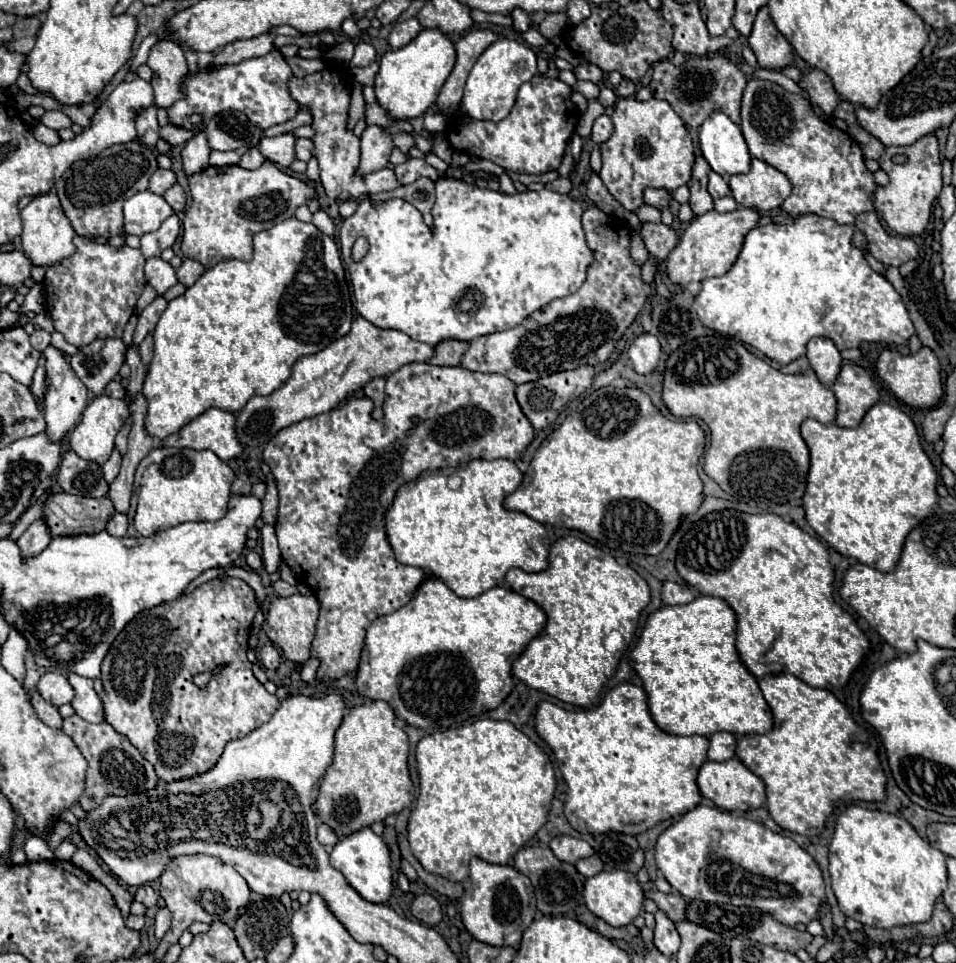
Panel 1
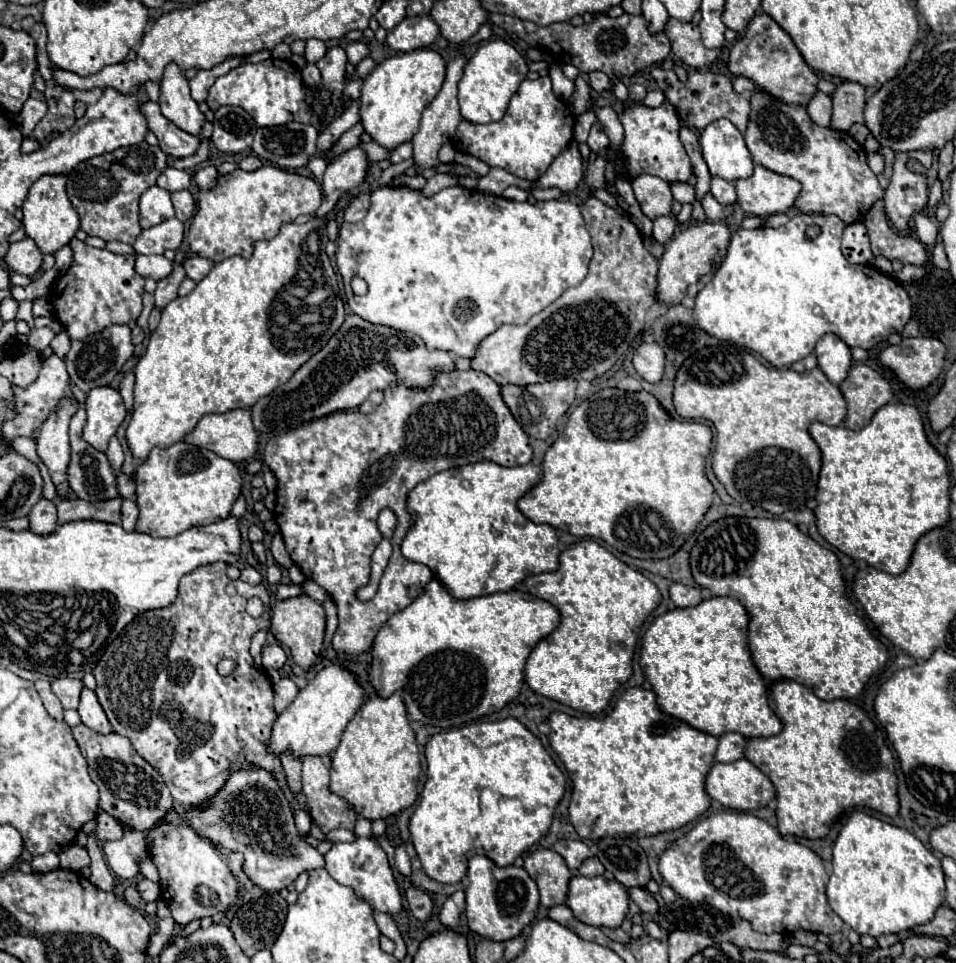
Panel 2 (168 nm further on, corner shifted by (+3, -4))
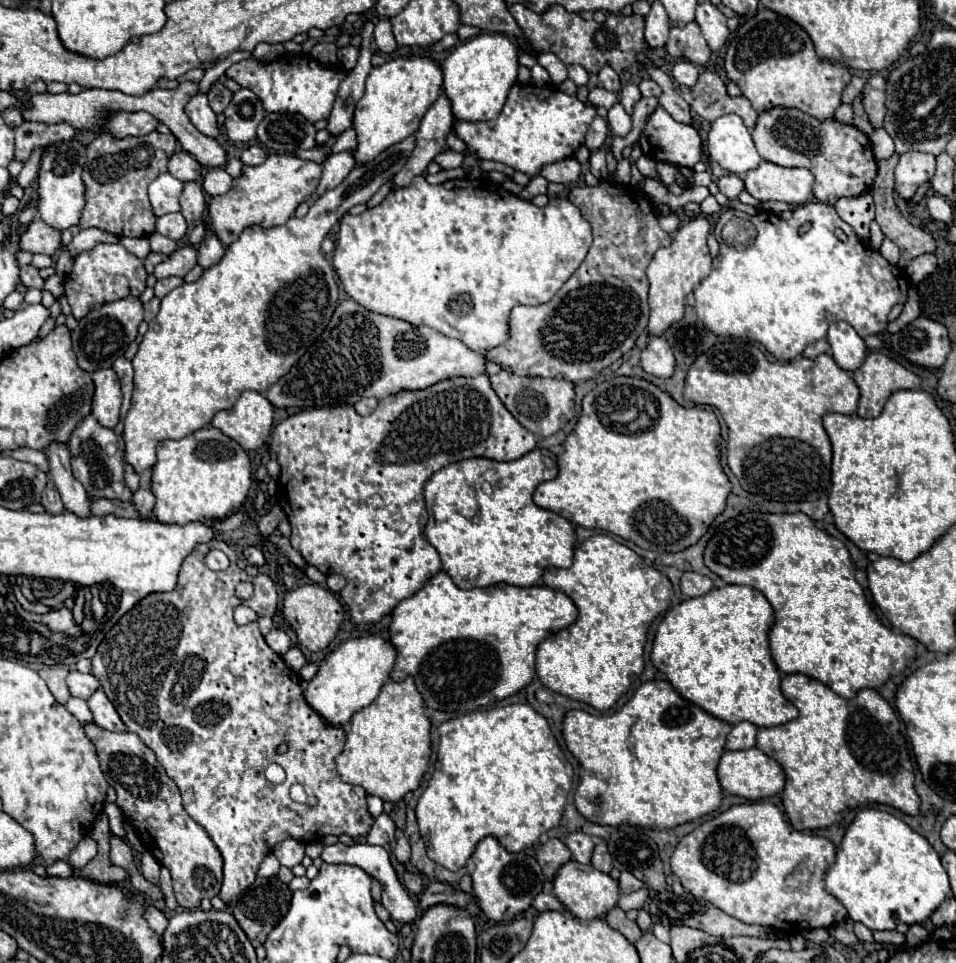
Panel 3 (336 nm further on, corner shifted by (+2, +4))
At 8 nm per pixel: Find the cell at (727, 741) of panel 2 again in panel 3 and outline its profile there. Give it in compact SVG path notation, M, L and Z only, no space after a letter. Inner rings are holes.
M739 722L733 726L733 730L727 736L727 744L725 750L747 750L755 746L755 734L757 734L757 726L753 726L751 722Z

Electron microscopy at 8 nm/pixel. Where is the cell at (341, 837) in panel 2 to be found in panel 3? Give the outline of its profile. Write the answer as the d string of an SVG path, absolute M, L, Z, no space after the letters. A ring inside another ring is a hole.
M381 814L379 818L375 818L369 834L367 834L367 842L369 844L379 844L379 846L387 846L389 842L393 842L396 838L396 826L393 820L387 814Z

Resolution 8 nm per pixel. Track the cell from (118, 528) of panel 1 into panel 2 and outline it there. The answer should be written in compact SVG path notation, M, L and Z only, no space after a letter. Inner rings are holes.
M134 498L122 500L122 528L124 530L134 530L138 520L138 506Z

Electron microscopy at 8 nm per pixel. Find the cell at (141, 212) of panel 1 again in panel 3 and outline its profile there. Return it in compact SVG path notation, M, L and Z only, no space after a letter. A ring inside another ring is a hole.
M169 172L159 174L149 186L151 210L155 216L163 216L169 212L179 212L179 194L183 190L183 182L173 178Z

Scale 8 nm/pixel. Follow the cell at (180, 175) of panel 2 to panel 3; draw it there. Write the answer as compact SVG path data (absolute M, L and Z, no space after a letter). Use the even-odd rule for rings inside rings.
M177 152L169 160L169 174L179 178L181 182L189 182L189 180L197 180L201 176L201 166L191 154Z

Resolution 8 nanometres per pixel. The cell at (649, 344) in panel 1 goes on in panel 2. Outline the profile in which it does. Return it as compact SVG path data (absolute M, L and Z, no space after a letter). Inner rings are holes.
M640 344L634 350L634 368L646 382L660 382L664 374L664 350L658 344Z

